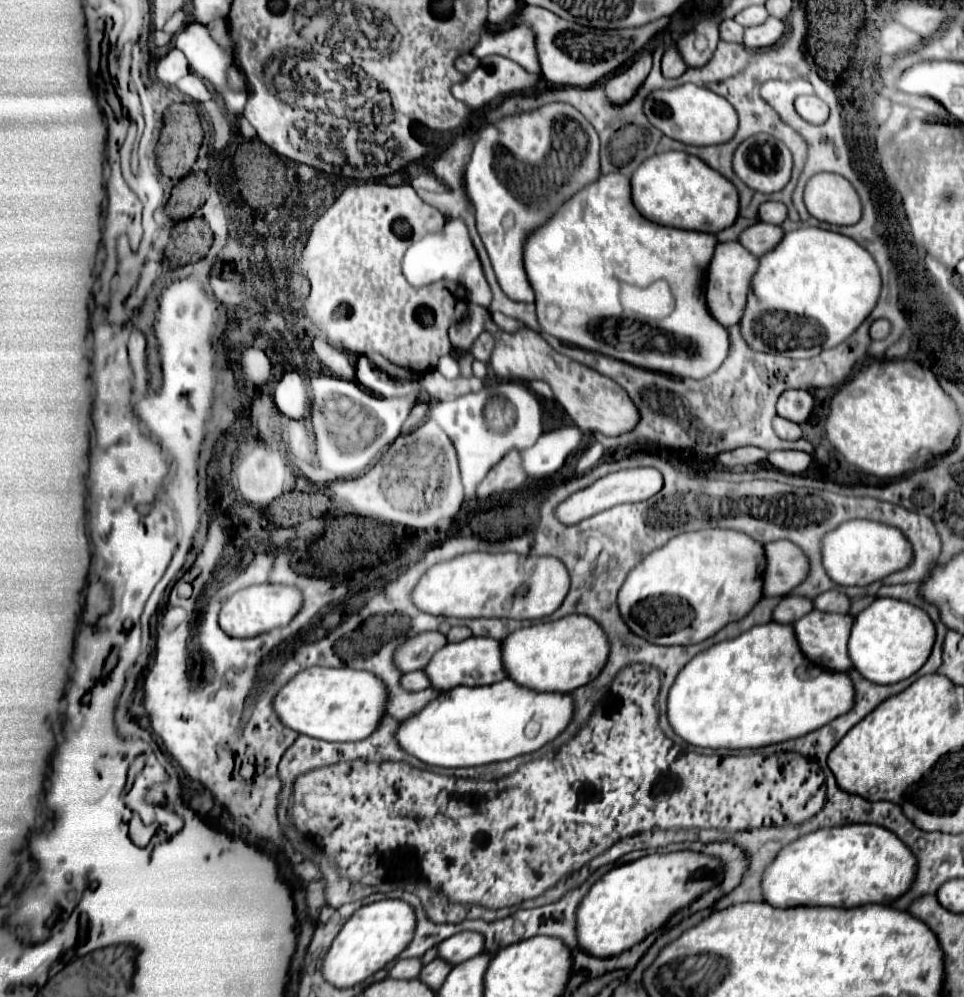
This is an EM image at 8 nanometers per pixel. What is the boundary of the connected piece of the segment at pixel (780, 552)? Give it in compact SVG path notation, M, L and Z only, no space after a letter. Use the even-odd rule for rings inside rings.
M772 541L766 549L766 571L764 571L764 597L786 597L798 587L810 571L806 553L790 541Z

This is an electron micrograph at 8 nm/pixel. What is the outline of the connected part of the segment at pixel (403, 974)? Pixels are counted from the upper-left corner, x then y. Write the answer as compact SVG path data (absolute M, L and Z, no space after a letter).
M414 957L414 959L400 959L396 961L396 965L390 969L390 977L392 979L416 979L418 973L422 969L422 959Z

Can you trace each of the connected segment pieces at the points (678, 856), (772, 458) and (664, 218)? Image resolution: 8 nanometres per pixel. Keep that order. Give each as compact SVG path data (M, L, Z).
M696 851L654 853L614 867L598 879L578 907L578 943L594 957L614 957L644 941L660 929L676 911L694 903L724 877L718 857Z
M770 451L768 461L784 473L800 475L808 469L808 465L812 461L812 455L802 453L802 451Z
M682 151L650 157L632 175L632 197L636 209L650 221L666 227L720 233L738 217L738 191L704 161Z

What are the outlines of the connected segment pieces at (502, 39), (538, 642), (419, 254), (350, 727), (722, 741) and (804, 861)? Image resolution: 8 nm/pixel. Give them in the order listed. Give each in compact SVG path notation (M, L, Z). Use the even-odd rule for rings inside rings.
M516 25L509 31L502 33L490 33L484 27L482 28L482 39L474 47L472 55L478 59L486 55L502 55L518 65L522 65L528 73L540 75L540 61L536 53L536 41L530 25Z
M566 615L558 621L538 623L514 631L502 641L502 659L508 677L534 691L572 693L590 683L608 661L610 641L606 631L588 615Z
M450 219L446 221L442 233L430 233L422 241L414 243L402 261L402 273L414 287L424 287L440 279L458 281L468 289L468 301L486 307L486 295L492 295L488 283L482 283L482 265L476 265L476 249L470 241L464 221Z
M310 667L282 687L274 699L274 711L296 733L324 741L362 741L380 727L386 703L386 685L370 671Z
M772 621L698 653L698 657L678 673L670 689L668 721L684 741L696 747L756 749L804 737L850 711L852 705L854 683L848 673L828 671L808 661L798 649L794 627Z
M842 825L818 829L790 843L768 865L762 893L764 901L774 907L828 905L850 909L866 903L888 905L912 887L914 877L916 857L894 833L880 825Z

